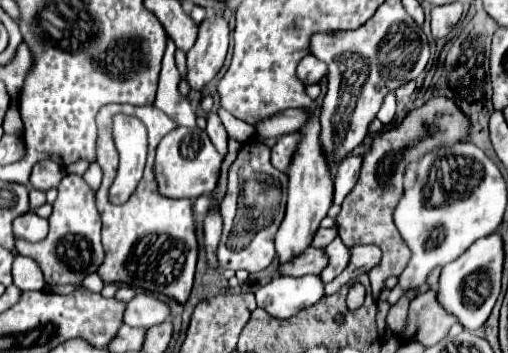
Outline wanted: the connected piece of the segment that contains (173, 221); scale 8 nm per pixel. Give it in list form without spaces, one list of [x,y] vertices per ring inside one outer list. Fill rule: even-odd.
[[[108,104],[100,108],[96,116],[96,124],[98,124],[96,154],[98,154],[98,164],[104,172],[102,186],[96,192],[96,208],[102,220],[102,246],[104,246],[104,262],[98,268],[98,276],[106,284],[122,282],[122,284],[136,286],[138,290],[162,292],[166,296],[176,298],[180,304],[184,304],[192,290],[196,254],[198,254],[194,220],[192,220],[192,202],[172,200],[172,198],[164,198],[162,194],[156,194],[156,180],[152,174],[156,146],[164,134],[176,128],[176,122],[172,122],[172,118],[168,118],[162,110],[156,110],[156,106],[140,108],[132,104]],[[114,112],[130,112],[132,116],[140,118],[148,128],[148,160],[146,160],[144,176],[138,182],[132,196],[128,198],[128,202],[120,206],[110,204],[108,200],[108,188],[114,182],[116,166],[118,166],[118,154],[110,136]],[[142,238],[148,238],[148,246],[136,246]]]

